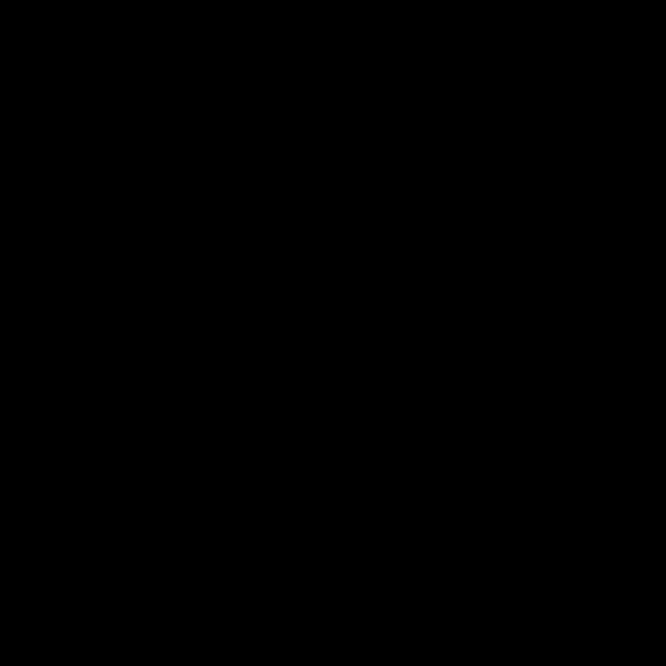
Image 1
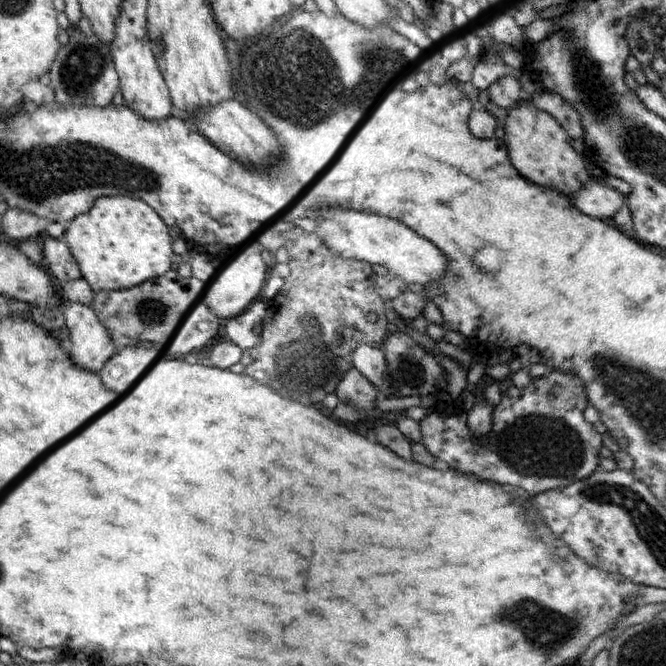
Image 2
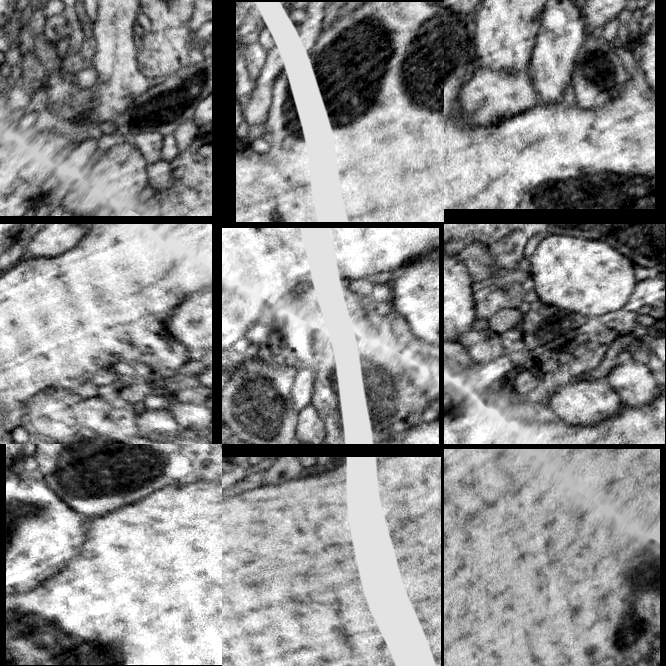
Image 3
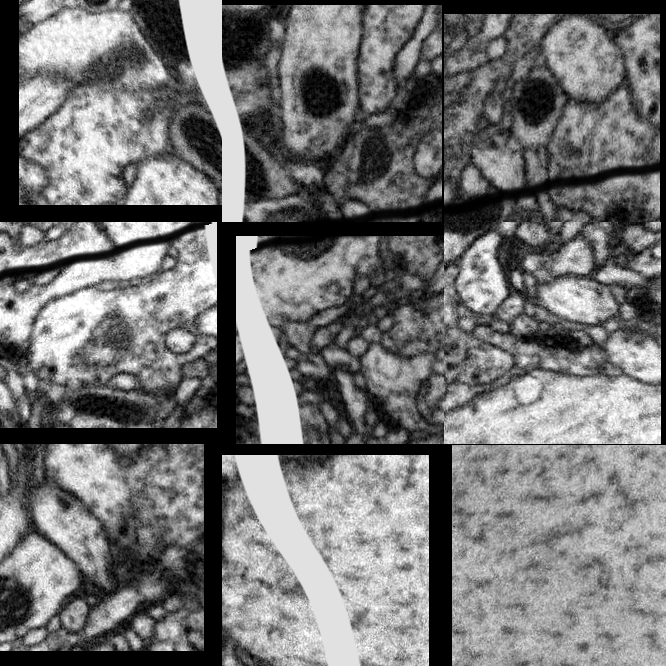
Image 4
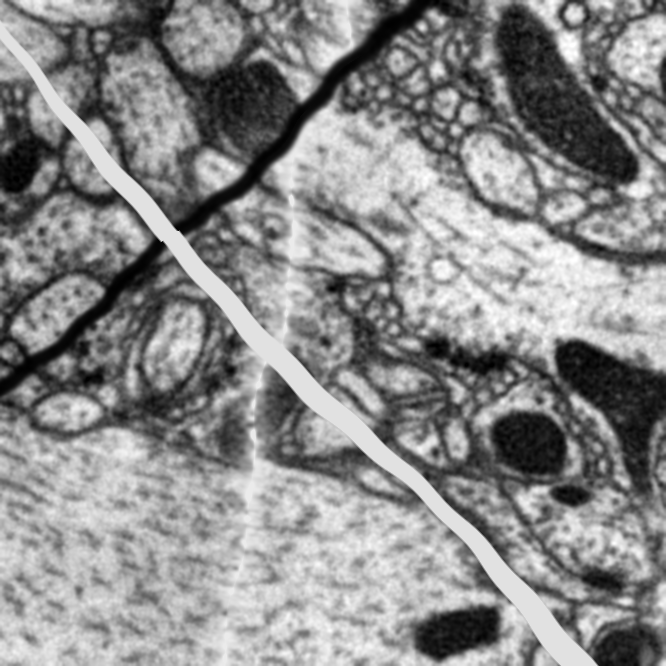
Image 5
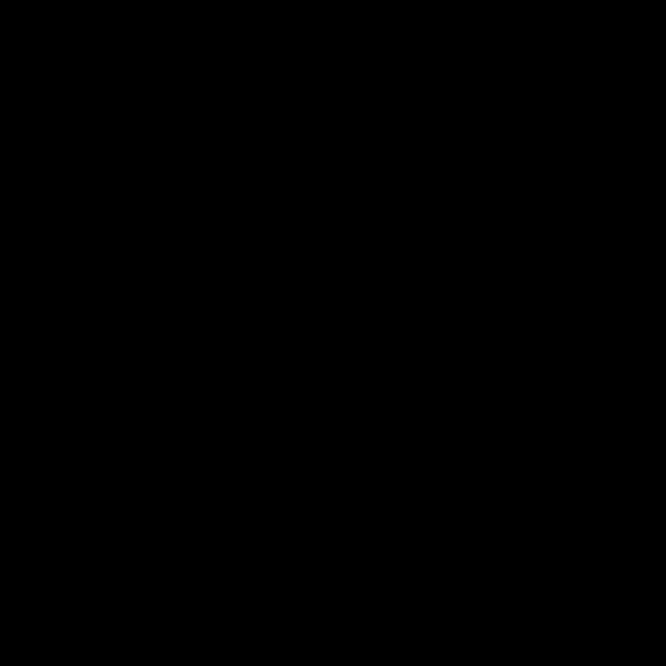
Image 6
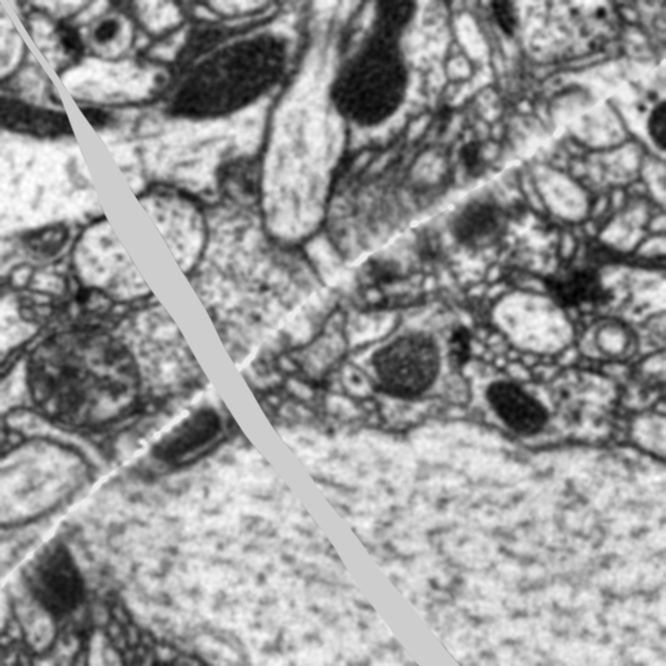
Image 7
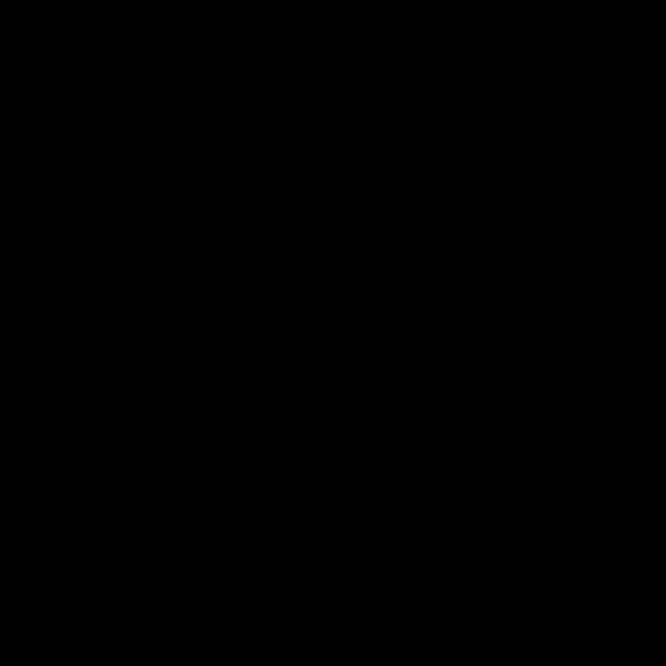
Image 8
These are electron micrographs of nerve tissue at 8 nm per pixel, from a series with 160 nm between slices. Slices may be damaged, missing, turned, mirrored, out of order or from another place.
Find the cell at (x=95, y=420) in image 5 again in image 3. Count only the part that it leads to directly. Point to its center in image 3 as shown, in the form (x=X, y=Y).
(x=585, y=401)

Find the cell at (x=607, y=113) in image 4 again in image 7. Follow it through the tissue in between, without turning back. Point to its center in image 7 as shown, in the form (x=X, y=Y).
(x=600, y=171)

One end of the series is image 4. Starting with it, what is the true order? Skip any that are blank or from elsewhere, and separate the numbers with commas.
4, 7, 3, 2, 5

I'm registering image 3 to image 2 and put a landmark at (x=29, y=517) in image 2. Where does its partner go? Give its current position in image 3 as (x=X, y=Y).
(x=608, y=562)

